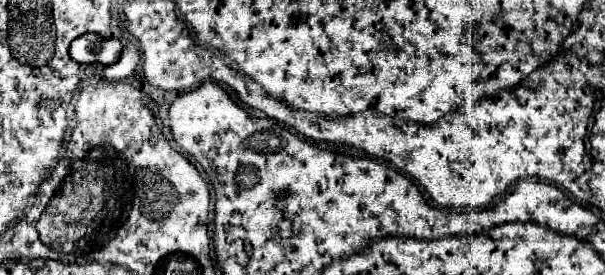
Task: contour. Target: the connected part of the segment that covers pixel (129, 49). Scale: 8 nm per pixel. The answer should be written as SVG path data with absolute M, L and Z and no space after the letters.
M126 44L120 58L118 58L118 62L104 68L104 76L108 80L122 80L122 78L126 78L134 72L138 60L140 60L138 48L134 44Z

